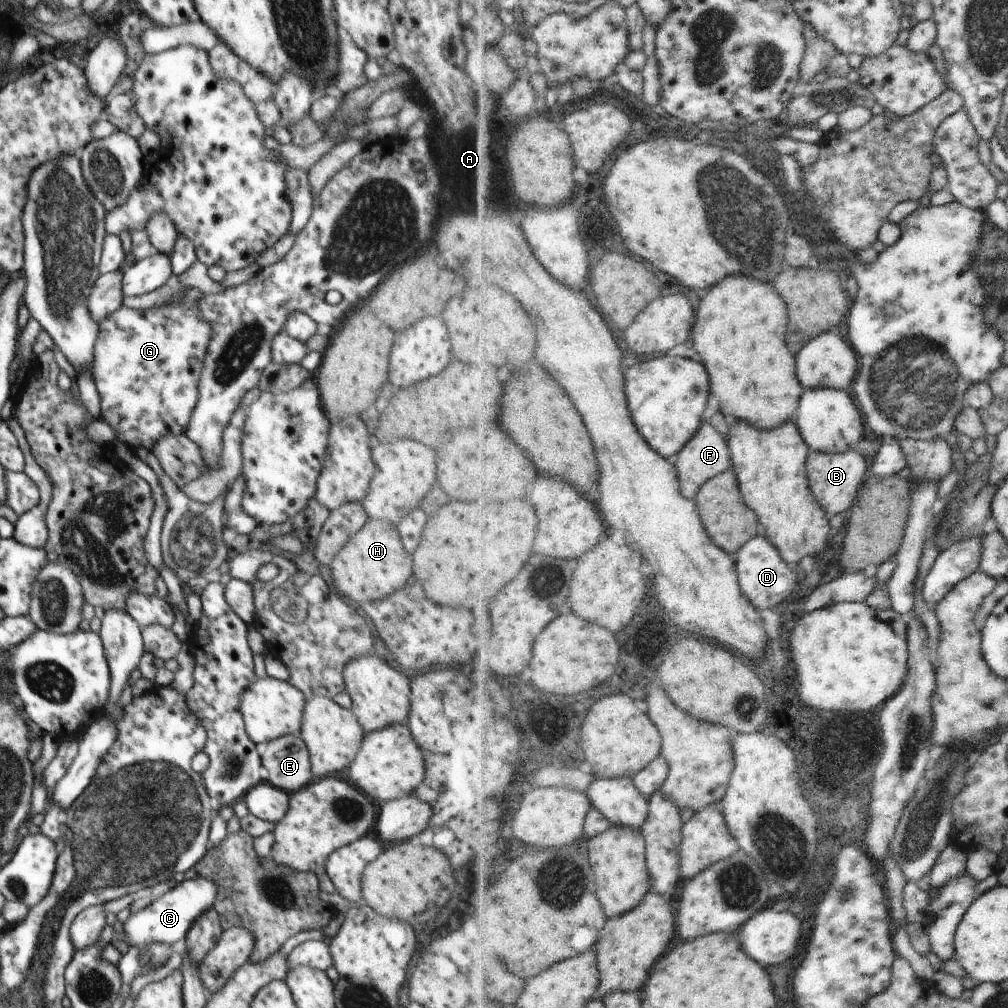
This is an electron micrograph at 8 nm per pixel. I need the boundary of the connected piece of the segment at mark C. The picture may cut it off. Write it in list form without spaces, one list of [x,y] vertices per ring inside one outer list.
[[[198,877],[187,879],[185,883],[171,888],[164,895],[154,900],[136,914],[131,914],[122,925],[124,930],[124,942],[134,946],[138,952],[143,951],[152,942],[174,944],[178,940],[186,938],[192,924],[214,906],[218,894],[218,886],[208,878]]]

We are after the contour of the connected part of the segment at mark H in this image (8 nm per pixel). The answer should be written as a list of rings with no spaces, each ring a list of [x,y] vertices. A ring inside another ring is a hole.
[[[368,517],[364,528],[344,544],[330,566],[334,586],[348,602],[358,608],[363,601],[376,602],[390,596],[392,592],[402,590],[412,574],[413,555],[406,552],[396,528],[388,521]]]

